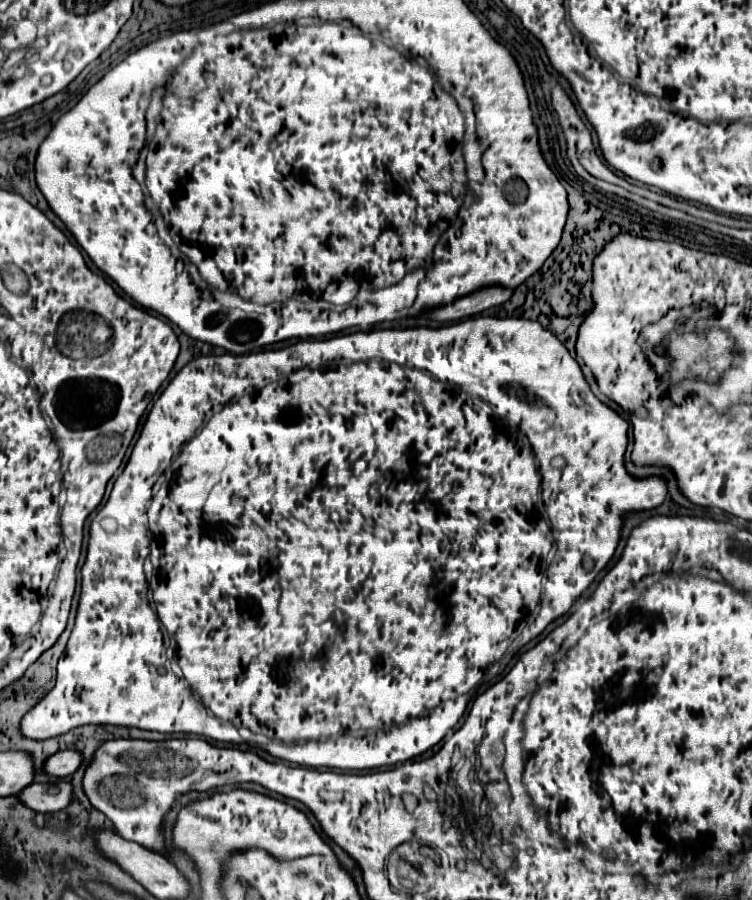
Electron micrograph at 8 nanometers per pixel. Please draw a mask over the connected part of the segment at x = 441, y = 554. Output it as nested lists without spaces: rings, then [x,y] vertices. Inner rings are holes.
[[[473,316],[473,317],[469,317],[469,318],[466,318],[466,319],[463,319],[463,320],[461,320],[461,321],[456,321],[456,322],[454,322],[454,323],[452,323],[452,324],[450,324],[450,323],[449,323],[449,324],[448,324],[448,325],[447,325],[447,327],[446,327],[446,326],[441,326],[441,327],[439,327],[439,329],[429,329],[429,327],[417,327],[417,329],[379,329],[379,331],[369,331],[369,333],[363,333],[363,331],[357,331],[357,333],[351,333],[351,335],[339,335],[339,337],[331,337],[331,339],[315,339],[315,341],[297,341],[297,343],[293,343],[293,345],[289,345],[289,347],[283,347],[283,349],[269,349],[269,351],[257,351],[257,353],[247,353],[247,355],[233,355],[233,353],[225,353],[225,355],[209,355],[209,357],[199,357],[199,359],[195,359],[195,361],[191,361],[191,363],[187,363],[187,365],[185,365],[185,367],[183,367],[183,369],[181,369],[181,371],[179,371],[179,373],[177,373],[177,375],[175,375],[175,377],[173,377],[173,379],[171,379],[171,383],[169,383],[169,385],[167,385],[167,387],[165,387],[165,391],[163,391],[163,393],[161,393],[161,397],[159,397],[159,399],[157,399],[157,401],[155,401],[155,405],[153,405],[153,409],[151,409],[151,411],[149,411],[149,415],[147,415],[147,421],[145,421],[145,425],[143,425],[143,427],[141,427],[141,433],[139,433],[139,437],[137,437],[137,443],[135,443],[135,445],[133,445],[133,451],[131,451],[131,457],[129,457],[129,459],[127,459],[127,463],[125,463],[125,467],[123,467],[123,471],[121,471],[121,475],[119,475],[119,477],[117,477],[117,479],[115,479],[115,483],[113,483],[113,489],[111,489],[111,493],[109,493],[109,499],[107,499],[107,503],[105,503],[105,505],[103,505],[103,507],[101,507],[101,509],[99,509],[99,511],[97,511],[97,515],[95,515],[95,517],[93,517],[93,521],[91,521],[91,527],[89,527],[89,545],[87,545],[87,559],[85,559],[85,563],[83,563],[83,567],[81,567],[81,597],[79,597],[79,607],[77,607],[77,615],[75,615],[75,627],[73,627],[73,631],[71,631],[71,637],[69,637],[69,643],[67,643],[67,647],[65,647],[65,653],[63,653],[63,655],[61,655],[61,659],[59,659],[59,663],[57,663],[57,681],[55,681],[55,687],[53,687],[53,689],[51,689],[51,691],[49,691],[49,693],[47,693],[47,695],[45,695],[45,697],[43,697],[43,699],[41,699],[41,701],[39,701],[39,703],[37,703],[37,705],[35,705],[35,707],[31,707],[31,709],[29,709],[29,711],[27,711],[27,713],[25,713],[25,715],[23,715],[23,719],[21,719],[21,723],[19,723],[19,731],[21,731],[21,735],[23,735],[23,737],[25,737],[25,739],[35,739],[35,741],[41,741],[41,739],[49,739],[49,737],[57,737],[57,735],[63,735],[63,733],[67,733],[67,731],[71,731],[71,729],[73,729],[73,727],[79,727],[79,725],[85,725],[85,723],[93,723],[93,725],[125,725],[125,727],[139,727],[139,729],[147,729],[147,731],[159,731],[159,733],[193,733],[193,735],[205,735],[205,737],[211,737],[211,740],[213,740],[213,741],[215,741],[215,742],[221,742],[221,743],[222,743],[222,742],[223,742],[223,743],[234,743],[234,744],[243,744],[243,743],[244,743],[244,744],[249,744],[249,745],[251,745],[251,746],[254,746],[254,747],[255,747],[255,748],[258,748],[258,746],[260,746],[260,748],[261,748],[261,749],[264,749],[264,750],[266,750],[266,751],[269,751],[269,753],[271,753],[271,755],[275,755],[275,757],[279,757],[279,759],[285,759],[285,761],[291,761],[291,763],[297,763],[297,765],[303,765],[303,767],[313,767],[313,769],[319,769],[319,767],[331,767],[331,769],[343,769],[343,771],[353,771],[353,769],[355,769],[355,771],[363,771],[363,769],[377,769],[377,767],[389,767],[389,765],[397,765],[397,763],[403,763],[403,761],[407,761],[407,759],[413,759],[413,757],[419,757],[419,755],[421,755],[421,753],[425,753],[425,751],[429,751],[429,749],[431,749],[431,747],[435,747],[435,745],[437,745],[437,743],[439,743],[439,741],[441,741],[441,739],[443,739],[443,737],[445,737],[445,735],[447,735],[447,731],[449,731],[449,729],[453,729],[453,727],[455,727],[455,725],[457,725],[457,721],[459,721],[459,719],[461,719],[461,715],[463,715],[463,711],[465,711],[465,707],[467,707],[467,703],[469,703],[469,699],[471,699],[471,697],[473,697],[473,695],[475,695],[475,691],[477,691],[477,687],[479,687],[479,685],[481,685],[481,679],[483,679],[483,675],[485,675],[485,673],[487,673],[487,671],[489,671],[489,669],[491,669],[491,667],[493,667],[493,665],[495,665],[495,663],[497,663],[497,661],[501,661],[501,657],[503,657],[503,655],[505,655],[505,653],[507,653],[507,654],[508,654],[508,656],[514,656],[514,655],[515,655],[515,654],[516,654],[516,653],[518,653],[518,651],[517,651],[517,649],[511,649],[511,648],[510,648],[510,649],[509,649],[509,647],[511,647],[511,643],[513,643],[513,641],[515,641],[515,639],[517,639],[517,637],[519,637],[519,635],[521,635],[521,633],[523,633],[523,629],[525,629],[525,625],[527,625],[527,627],[526,627],[526,629],[525,629],[525,630],[527,630],[527,631],[528,631],[528,642],[529,642],[529,641],[530,641],[530,640],[532,640],[532,639],[533,639],[533,638],[536,638],[536,637],[537,637],[537,636],[539,636],[539,635],[540,635],[540,634],[541,634],[541,631],[543,631],[543,629],[545,629],[545,627],[547,627],[547,625],[549,625],[549,623],[551,623],[551,621],[553,621],[553,619],[557,619],[557,617],[559,617],[559,615],[563,615],[563,613],[567,613],[567,611],[569,611],[569,607],[571,607],[571,605],[573,605],[573,601],[575,601],[575,599],[577,599],[577,597],[579,597],[579,595],[581,595],[581,593],[583,593],[583,591],[585,591],[585,589],[587,589],[587,587],[589,587],[589,585],[591,585],[591,581],[593,581],[593,579],[595,579],[595,577],[597,577],[597,573],[599,573],[599,571],[601,571],[601,569],[603,569],[603,567],[605,567],[605,565],[607,565],[607,563],[609,563],[609,559],[611,559],[611,557],[613,557],[613,553],[615,553],[615,547],[617,547],[617,541],[619,541],[619,529],[621,529],[621,515],[623,515],[623,513],[625,513],[625,511],[641,511],[641,509],[653,509],[653,507],[657,507],[657,505],[661,505],[661,503],[663,503],[663,499],[665,499],[665,497],[667,497],[667,479],[665,479],[665,477],[661,477],[661,475],[651,475],[651,477],[641,477],[641,479],[639,479],[639,477],[633,477],[633,475],[631,475],[631,473],[627,473],[627,469],[625,469],[625,447],[627,447],[627,421],[625,421],[625,419],[623,419],[623,417],[621,417],[621,415],[619,415],[619,413],[617,413],[617,411],[615,411],[615,409],[611,409],[611,407],[609,407],[609,405],[605,405],[605,403],[603,403],[603,401],[599,401],[599,399],[597,399],[597,397],[595,397],[595,395],[593,395],[593,391],[591,391],[591,387],[589,387],[589,383],[587,383],[587,379],[585,379],[585,375],[583,375],[583,371],[581,371],[581,367],[579,367],[579,363],[577,363],[577,361],[575,361],[575,359],[573,359],[573,357],[571,357],[571,353],[569,353],[569,351],[567,351],[567,347],[565,347],[565,345],[563,345],[563,343],[561,343],[561,341],[559,341],[559,339],[557,339],[557,337],[555,337],[555,335],[553,335],[553,333],[551,333],[551,331],[547,331],[547,329],[545,329],[545,327],[543,327],[543,325],[541,325],[541,323],[537,323],[537,321],[532,321],[532,320],[529,320],[529,319],[523,319],[523,318],[515,318],[515,317],[510,317],[510,318],[502,318],[502,319],[501,319],[501,318],[499,318],[499,317],[495,317],[495,316],[478,316],[478,317],[477,317],[477,316]],[[555,457],[563,457],[563,461],[565,461],[565,465],[563,465],[563,467],[553,467],[553,465],[551,465],[551,461],[553,461],[553,459],[555,459]],[[105,521],[111,521],[111,523],[113,523],[113,529],[109,529],[109,527],[103,527],[103,523],[105,523]],[[553,525],[557,525],[557,555],[555,555],[555,559],[553,559],[553,563],[551,563],[551,565],[549,565],[549,567],[548,567],[548,568],[547,568],[547,579],[545,579],[545,583],[543,583],[543,569],[541,569],[541,565],[543,565],[543,559],[545,559],[545,557],[547,557],[547,555],[548,555],[548,553],[549,553],[549,551],[550,551],[550,549],[551,549],[551,547],[552,547],[552,542],[553,542],[553,539],[555,539],[555,537],[553,537]],[[147,555],[151,555],[151,563],[152,563],[152,565],[153,565],[153,569],[154,569],[154,577],[153,577],[153,579],[152,579],[152,580],[151,580],[151,581],[150,581],[150,582],[149,582],[149,584],[150,584],[150,588],[151,588],[151,591],[152,591],[152,595],[153,595],[153,597],[152,597],[152,599],[153,599],[153,602],[154,602],[154,604],[155,604],[155,611],[156,611],[156,613],[155,613],[155,611],[153,611],[153,609],[151,609],[151,605],[149,605],[149,597],[148,597],[148,596],[147,596],[147,594],[148,594],[148,591],[149,591],[149,584],[148,584],[148,582],[147,582],[147,580],[146,580],[146,577],[145,577],[145,573],[143,573],[143,561],[145,561],[145,557],[147,557]],[[537,605],[539,605],[539,611],[538,611],[538,614],[537,614],[537,616],[536,616],[536,618],[535,618],[535,619],[534,619],[534,620],[531,620],[531,621],[530,621],[530,622],[529,622],[529,623],[528,623],[528,624],[527,624],[527,621],[529,621],[529,617],[531,617],[531,615],[533,615],[533,613],[535,613],[535,609],[537,609]]]

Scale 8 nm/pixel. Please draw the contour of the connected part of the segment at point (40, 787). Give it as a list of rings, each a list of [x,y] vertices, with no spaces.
[[[67,781],[57,783],[31,783],[17,795],[19,803],[35,813],[61,811],[71,801],[71,785]]]

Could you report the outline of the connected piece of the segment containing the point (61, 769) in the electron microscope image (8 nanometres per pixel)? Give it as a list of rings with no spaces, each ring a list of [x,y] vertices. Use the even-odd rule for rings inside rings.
[[[65,749],[65,751],[57,751],[53,755],[49,755],[41,767],[43,773],[51,775],[51,777],[67,777],[71,775],[81,763],[81,755],[73,749]]]

